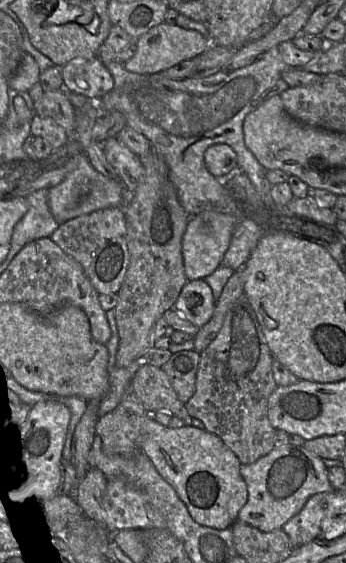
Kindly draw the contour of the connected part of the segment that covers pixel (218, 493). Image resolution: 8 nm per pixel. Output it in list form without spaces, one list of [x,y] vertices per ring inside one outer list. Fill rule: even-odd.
[[[146,414],[140,427],[139,451],[150,459],[161,477],[175,489],[195,522],[210,528],[225,529],[237,521],[238,513],[248,499],[247,485],[240,474],[242,465],[239,459],[218,436],[192,426],[162,426]]]

